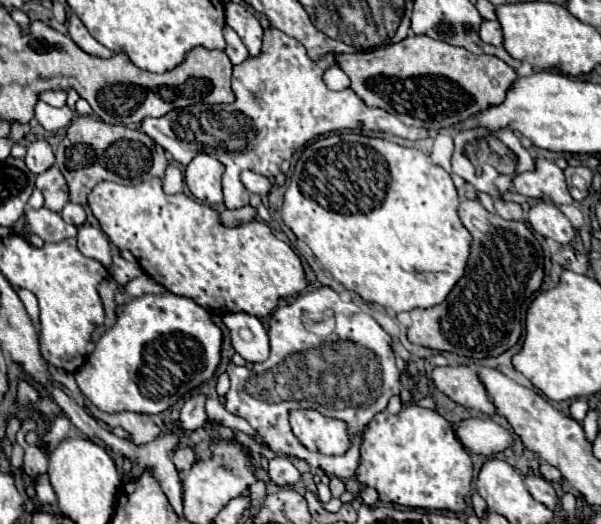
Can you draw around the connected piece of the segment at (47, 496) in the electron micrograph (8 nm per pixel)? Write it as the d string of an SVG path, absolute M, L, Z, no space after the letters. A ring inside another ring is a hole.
M48 472L36 476L36 496L38 496L38 500L40 500L42 504L54 504L54 502L56 502L56 494L54 494L54 490L52 490Z

